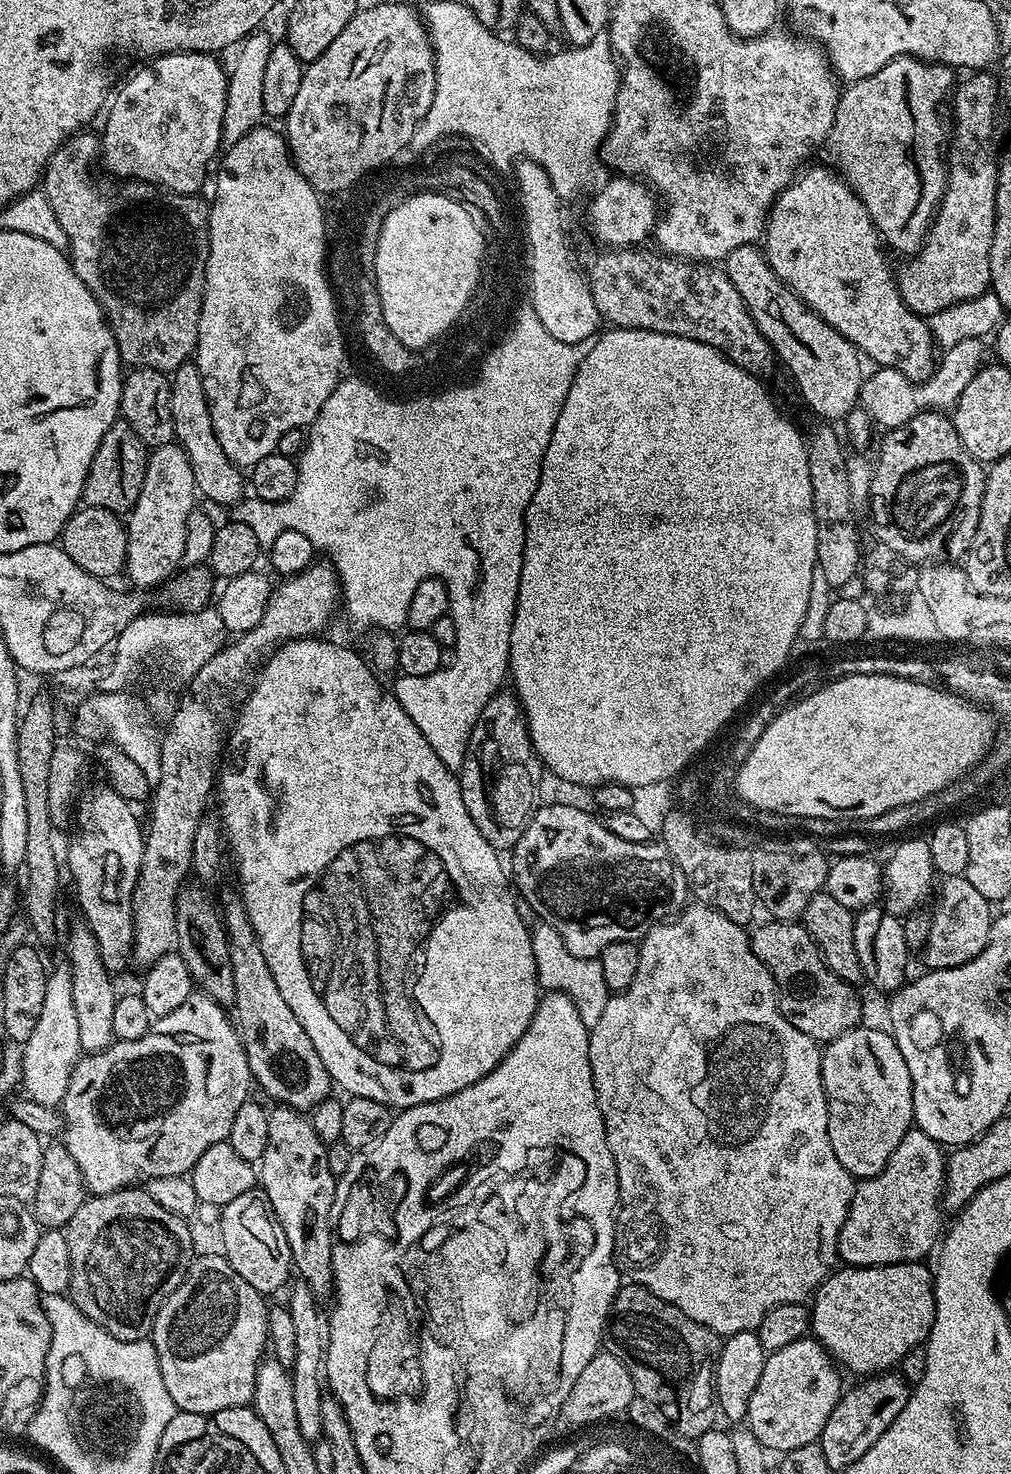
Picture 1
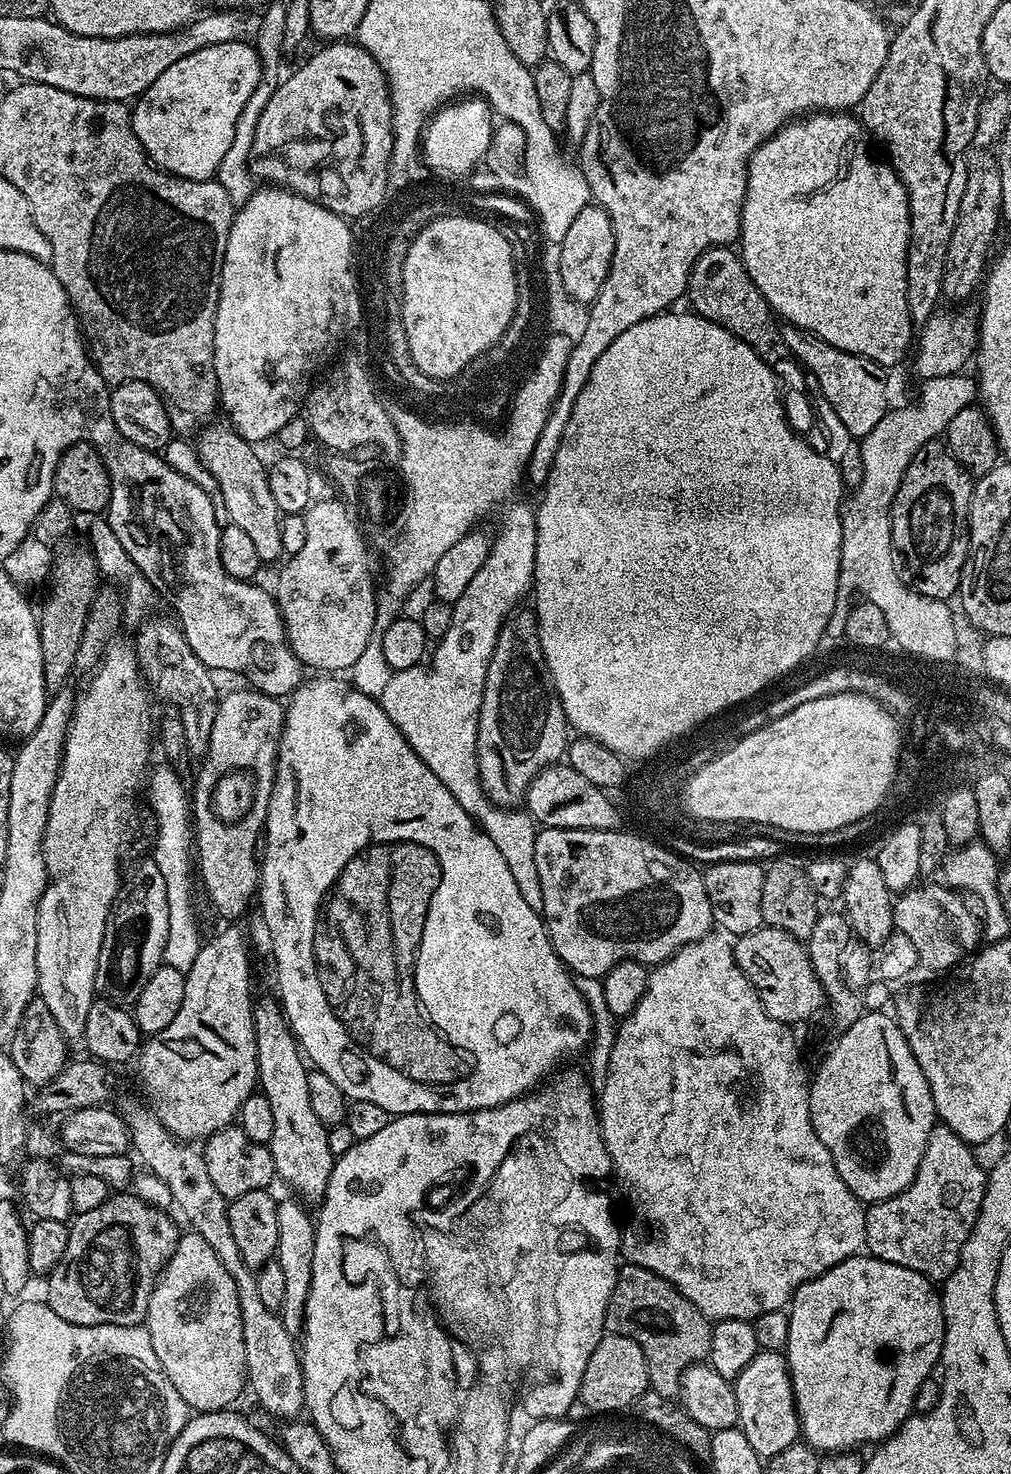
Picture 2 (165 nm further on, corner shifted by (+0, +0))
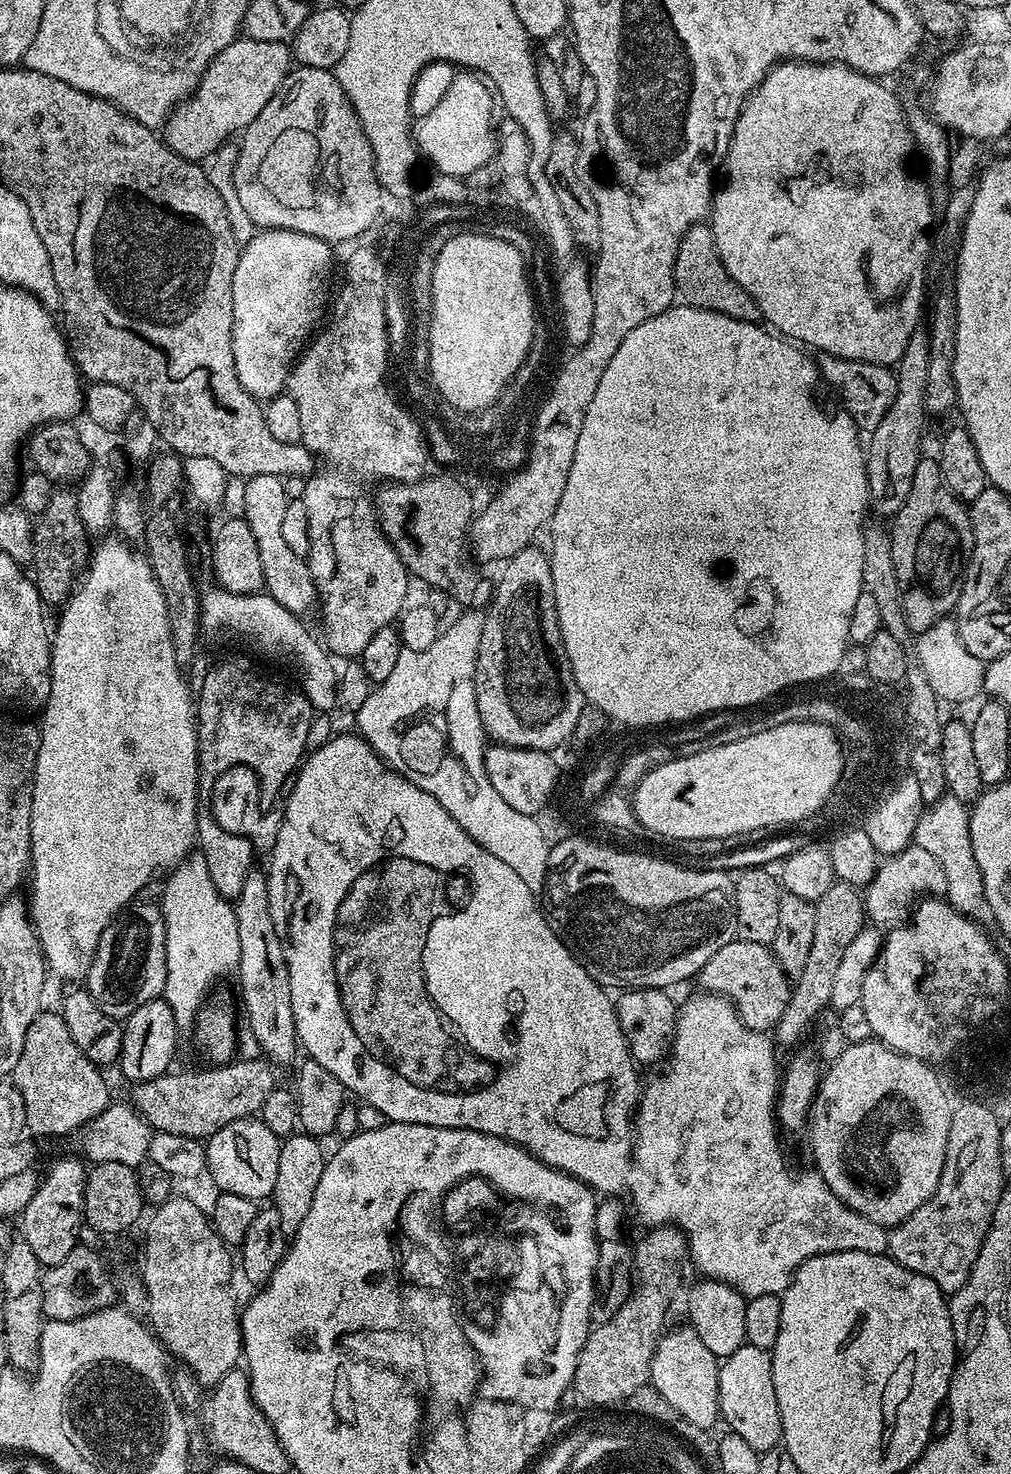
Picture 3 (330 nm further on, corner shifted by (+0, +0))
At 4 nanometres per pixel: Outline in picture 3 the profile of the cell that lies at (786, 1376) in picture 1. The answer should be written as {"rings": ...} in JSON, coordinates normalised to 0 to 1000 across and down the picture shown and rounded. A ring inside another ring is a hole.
{"rings":[[[736,911],[726,919],[715,921],[710,932],[710,951],[712,952],[712,963],[718,967],[719,971],[730,973],[741,981],[753,986],[769,982],[773,977],[773,962],[770,959],[770,948],[766,946],[766,929],[764,929],[764,919],[750,913]]]}

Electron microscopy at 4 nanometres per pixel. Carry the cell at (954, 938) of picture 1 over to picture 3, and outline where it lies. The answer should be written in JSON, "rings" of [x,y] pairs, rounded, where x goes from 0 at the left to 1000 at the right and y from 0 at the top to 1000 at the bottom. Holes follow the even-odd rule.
{"rings":[[[903,571],[896,577],[877,581],[867,588],[864,596],[853,605],[855,618],[862,626],[886,628],[899,623],[911,609],[930,609],[935,605],[936,596],[931,585],[923,579]]]}

